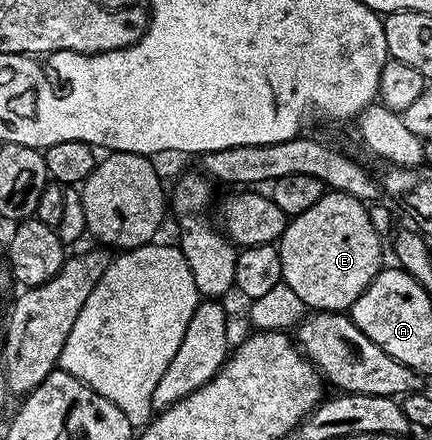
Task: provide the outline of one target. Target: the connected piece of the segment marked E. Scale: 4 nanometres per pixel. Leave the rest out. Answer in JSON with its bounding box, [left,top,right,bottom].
[277,191,381,312]

